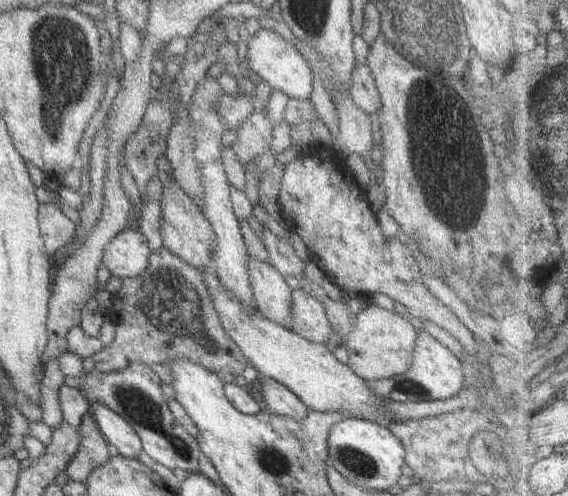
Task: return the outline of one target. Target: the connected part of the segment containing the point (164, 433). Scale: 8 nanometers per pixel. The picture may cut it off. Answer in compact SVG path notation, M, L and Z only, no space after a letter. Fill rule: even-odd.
M131 363L118 371L99 372L92 369L83 374L83 382L78 389L90 406L92 402L96 402L112 410L117 416L123 417L137 433L141 449L151 460L171 470L179 468L189 473L198 472L197 458L201 451L197 441L174 421L174 416L166 403L167 398L161 393L160 378L150 366Z

